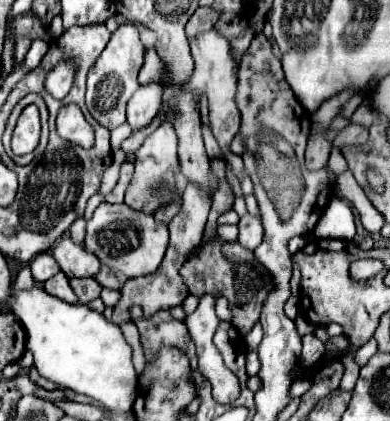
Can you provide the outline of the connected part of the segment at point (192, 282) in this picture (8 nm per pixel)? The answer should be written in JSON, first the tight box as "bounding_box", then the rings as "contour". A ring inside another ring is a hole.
{"bounding_box":[179,233,275,335],"contour":[[[217,233],[201,241],[201,245],[191,253],[191,257],[185,259],[179,273],[185,279],[189,293],[199,298],[205,294],[227,297],[233,309],[233,325],[241,331],[241,335],[249,333],[251,327],[259,321],[263,303],[267,295],[275,289],[271,273],[255,259],[253,251],[239,245],[239,241],[229,243],[221,239]]]}

